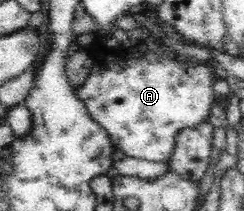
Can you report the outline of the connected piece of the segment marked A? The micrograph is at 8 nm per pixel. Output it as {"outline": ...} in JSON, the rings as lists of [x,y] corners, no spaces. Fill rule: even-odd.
{"outline":[[[141,25],[141,28],[134,28],[132,30],[123,30],[123,29],[115,29],[107,39],[102,39],[102,37],[98,37],[98,39],[94,39],[89,46],[84,49],[91,54],[93,57],[93,67],[87,80],[84,82],[84,85],[81,88],[74,88],[74,93],[77,94],[87,107],[89,115],[94,121],[97,121],[99,125],[109,133],[112,145],[114,146],[115,151],[121,151],[127,157],[135,157],[137,159],[145,159],[146,161],[153,162],[165,162],[169,161],[169,157],[173,155],[173,149],[175,147],[175,137],[177,137],[177,133],[181,131],[181,129],[185,129],[188,127],[193,127],[197,125],[201,125],[201,123],[207,123],[209,121],[209,111],[211,111],[211,107],[213,107],[213,103],[215,103],[215,92],[213,92],[213,83],[215,83],[215,73],[220,72],[215,67],[211,66],[208,62],[198,61],[193,64],[189,64],[189,62],[183,62],[183,60],[178,60],[176,58],[177,52],[175,50],[166,50],[165,46],[157,40],[157,38],[153,38],[151,34],[148,32],[147,28]]]}

